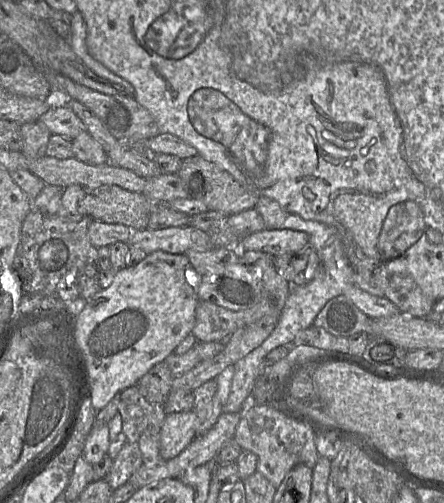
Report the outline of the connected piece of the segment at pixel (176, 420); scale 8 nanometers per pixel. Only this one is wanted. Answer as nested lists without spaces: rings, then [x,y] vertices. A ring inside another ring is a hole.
[[[193,410],[168,414],[160,431],[160,456],[163,460],[177,457],[196,438],[197,416]]]

